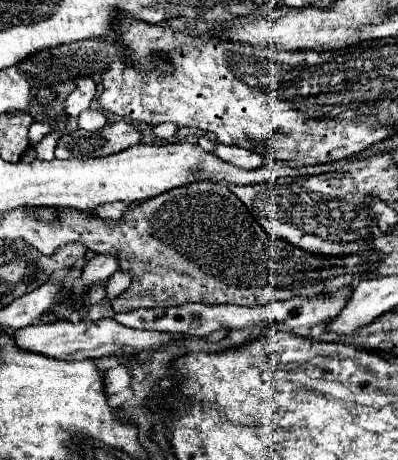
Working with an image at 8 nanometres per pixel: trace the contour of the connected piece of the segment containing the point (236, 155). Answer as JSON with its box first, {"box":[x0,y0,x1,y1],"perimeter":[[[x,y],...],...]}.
{"box":[215,143,267,169],"perimeter":[[[217,143],[215,155],[225,159],[227,163],[233,163],[233,165],[245,167],[245,169],[255,169],[255,167],[263,165],[263,161],[267,159],[267,155],[263,155],[261,151],[247,149],[241,145],[223,145],[223,143]]]}

